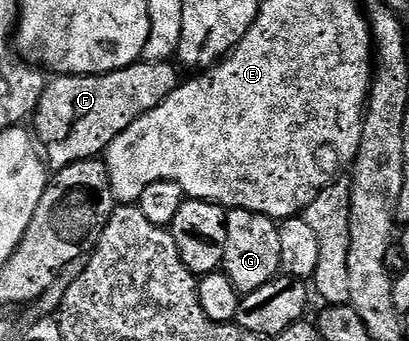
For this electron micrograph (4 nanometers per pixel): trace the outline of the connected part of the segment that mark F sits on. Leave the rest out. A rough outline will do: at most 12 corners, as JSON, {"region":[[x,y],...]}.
{"region":[[170,62],[55,75],[32,117],[57,170],[101,157],[180,83]]}

